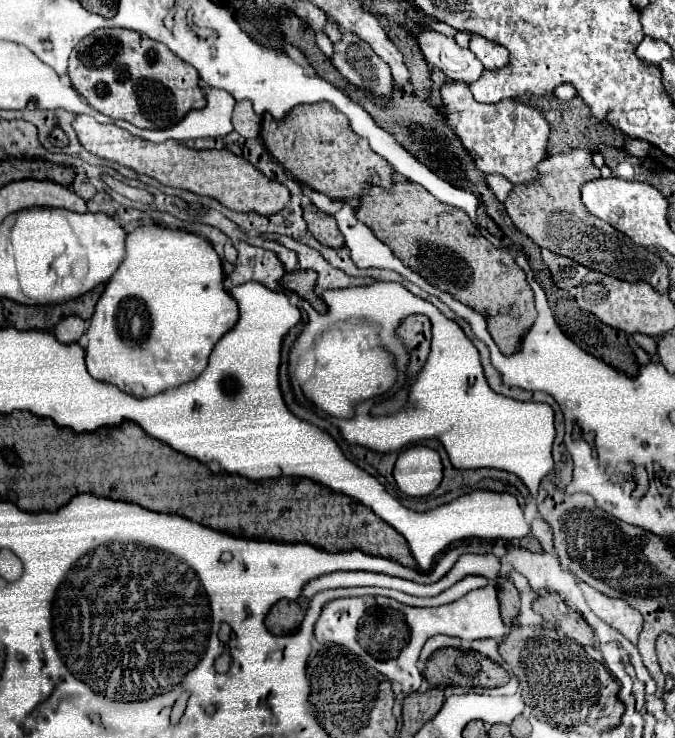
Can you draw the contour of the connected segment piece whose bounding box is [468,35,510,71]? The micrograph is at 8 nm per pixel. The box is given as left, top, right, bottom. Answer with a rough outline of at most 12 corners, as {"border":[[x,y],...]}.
{"border":[[484,37],[468,47],[486,69],[510,63],[506,47]]}

